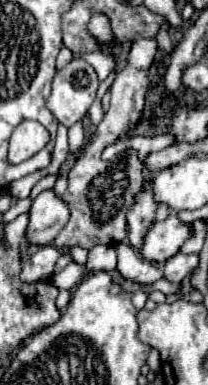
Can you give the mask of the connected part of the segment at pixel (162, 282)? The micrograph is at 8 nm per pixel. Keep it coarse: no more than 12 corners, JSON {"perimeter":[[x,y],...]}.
{"perimeter":[[167,279],[149,285],[149,291],[165,295],[179,293],[179,285],[171,285]]}

